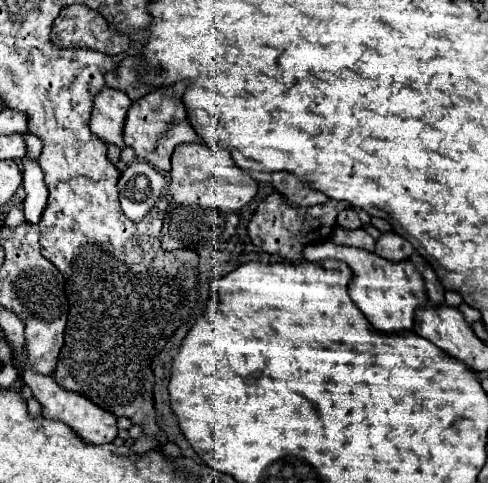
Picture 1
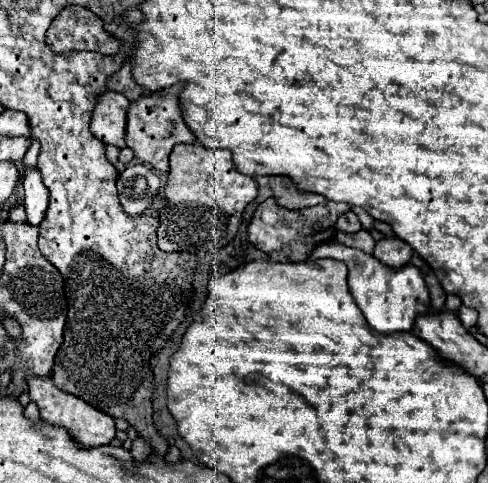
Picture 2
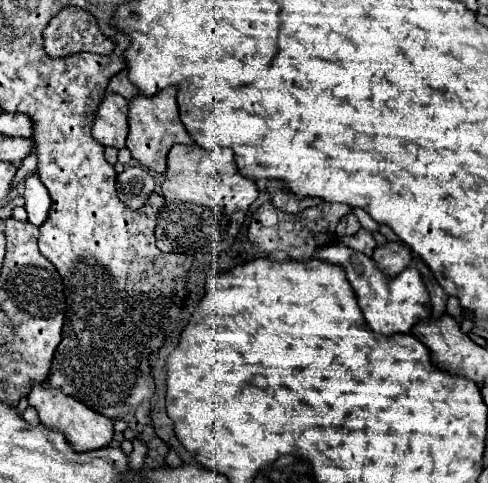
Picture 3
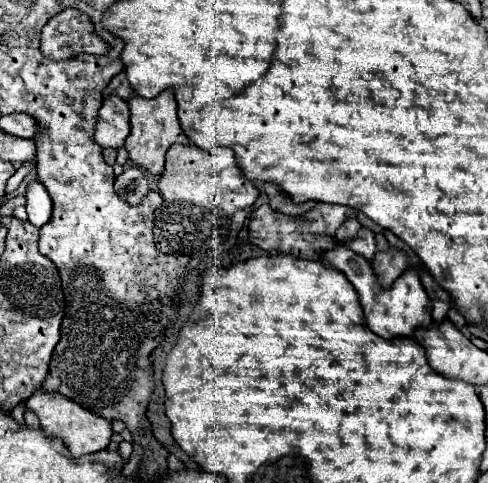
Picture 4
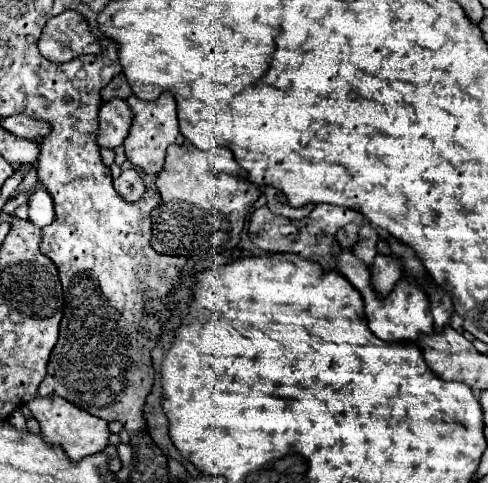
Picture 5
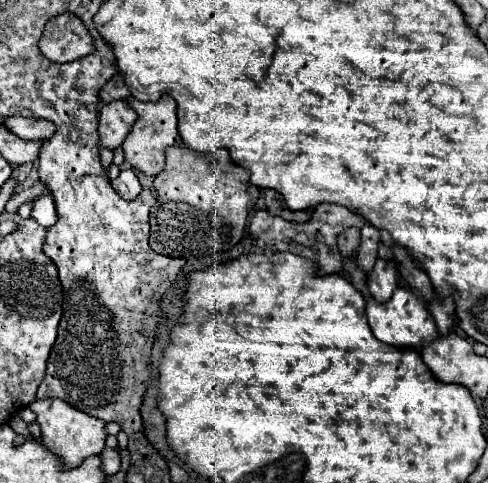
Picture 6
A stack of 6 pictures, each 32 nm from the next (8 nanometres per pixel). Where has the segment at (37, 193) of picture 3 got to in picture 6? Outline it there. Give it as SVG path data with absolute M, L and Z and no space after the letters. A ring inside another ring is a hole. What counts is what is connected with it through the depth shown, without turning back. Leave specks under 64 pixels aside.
M40 194L32 200L30 218L34 218L44 228L48 228L56 222L56 208L54 208L54 200L50 194Z

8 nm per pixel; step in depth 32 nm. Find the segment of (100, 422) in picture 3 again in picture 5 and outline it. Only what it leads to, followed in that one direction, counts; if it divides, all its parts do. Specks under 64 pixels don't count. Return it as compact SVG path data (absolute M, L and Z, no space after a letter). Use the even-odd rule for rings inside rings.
M36 396L28 402L28 408L36 416L36 420L40 422L40 430L42 430L44 440L52 442L52 444L60 444L72 462L88 456L88 454L102 452L108 446L108 438L110 438L108 422L84 412L82 408L76 408L72 402L68 402L64 398Z

